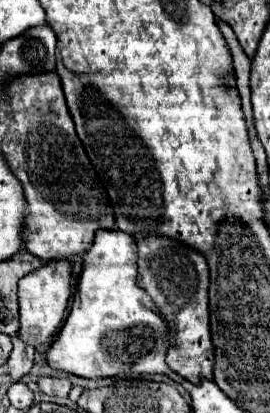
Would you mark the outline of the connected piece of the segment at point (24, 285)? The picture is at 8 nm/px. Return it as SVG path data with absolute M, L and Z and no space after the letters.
M53 259L39 267L37 271L31 271L19 281L19 313L21 313L21 329L19 335L25 343L33 347L41 347L43 343L51 341L59 325L65 317L67 303L71 297L71 263L69 259Z

